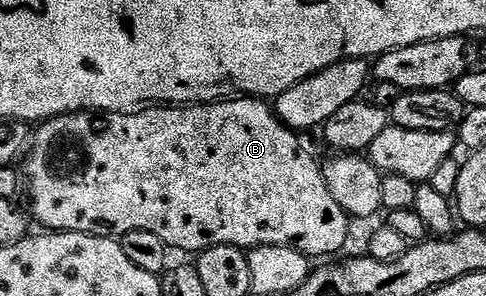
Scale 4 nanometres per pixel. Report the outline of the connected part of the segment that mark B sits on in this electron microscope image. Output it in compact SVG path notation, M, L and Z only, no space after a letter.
M234 96L234 97L231 97L231 98L230 98L230 99L229 99L229 100L215 100L215 101L213 101L213 102L211 102L211 103L209 103L209 104L182 104L182 105L178 105L178 104L174 104L174 105L171 105L171 106L169 106L169 105L166 105L166 104L162 104L162 105L159 105L159 106L158 106L158 107L157 107L157 108L156 108L156 109L153 109L153 110L156 110L156 111L154 111L154 112L148 112L148 111L149 111L149 110L146 110L146 111L143 111L143 112L123 112L123 113L121 113L121 114L102 114L102 115L101 115L101 116L99 116L99 115L98 115L98 114L97 114L97 113L94 113L94 112L83 112L83 113L80 113L80 114L62 114L62 115L60 115L60 116L59 116L59 117L58 117L58 118L47 118L47 119L46 119L46 121L45 121L45 122L43 122L43 123L41 123L41 125L39 125L39 126L38 126L38 127L37 127L37 129L35 129L35 130L34 130L34 131L33 131L33 134L32 134L32 145L31 145L31 147L30 147L30 149L29 149L29 151L28 151L28 155L27 155L27 158L26 158L26 159L25 159L25 162L26 162L26 161L27 161L27 162L26 162L26 166L25 166L25 165L24 165L24 177L25 177L25 179L26 179L26 181L27 181L27 183L28 183L28 195L29 195L29 194L30 194L30 210L31 210L31 211L30 211L30 210L29 210L29 213L30 213L30 214L31 214L31 215L32 215L32 218L33 218L33 214L32 214L32 213L34 213L34 218L35 218L35 220L36 220L36 221L38 221L38 222L39 222L39 224L40 224L40 225L42 225L42 226L39 226L39 227L42 227L42 228L45 228L45 229L46 229L46 230L47 230L47 231L50 231L50 232L65 232L65 233L67 233L67 234L91 234L91 235L92 235L92 236L100 236L100 237L101 237L101 238L116 238L116 239L119 239L119 240L121 240L121 239L122 239L122 238L123 238L123 236L124 236L124 235L126 235L126 234L127 234L127 233L128 233L128 232L136 232L136 231L137 231L137 230L143 230L143 231L144 231L144 232L152 232L152 233L153 233L153 234L155 234L155 236L160 236L160 240L164 240L164 241L165 241L165 242L166 242L166 245L167 245L167 247L170 247L170 248L173 248L173 249L174 249L174 246L175 246L175 248L176 248L176 249L178 249L178 250L187 250L187 252L188 252L188 253L190 253L190 254L191 254L191 256L197 256L197 255L199 255L199 254L201 254L201 253L202 253L202 251L203 251L203 250L206 250L206 249L208 249L208 248L209 248L209 246L219 246L219 245L220 245L220 244L228 244L228 245L229 245L229 246L241 246L241 247L243 247L243 248L253 248L253 247L256 247L256 246L293 246L293 247L294 247L294 249L295 249L295 250L299 250L299 251L300 251L300 252L301 252L301 254L304 254L304 255L307 255L307 256L309 256L309 257L310 257L310 258L311 258L311 259L314 259L314 260L317 260L317 258L318 258L318 257L320 257L320 256L321 256L321 254L334 254L334 253L336 253L336 252L337 252L337 250L338 250L338 249L340 249L340 248L341 248L341 246L342 246L342 245L344 245L344 244L345 244L345 242L346 242L346 237L348 237L348 236L349 236L349 234L350 234L350 225L352 225L352 222L351 222L351 219L350 219L350 218L349 218L349 217L348 217L348 216L347 216L347 214L345 214L345 212L343 212L343 211L342 211L342 209L341 209L341 208L340 208L340 204L336 204L336 200L335 200L335 199L334 199L334 197L333 197L333 196L332 196L332 192L328 192L328 184L327 184L327 183L326 183L326 181L325 181L325 180L324 180L324 176L323 176L323 175L322 175L322 166L321 166L321 165L319 165L319 163L317 163L317 164L316 164L316 163L314 163L314 158L313 158L313 156L312 156L312 155L310 155L310 154L309 154L309 152L308 152L308 151L306 151L306 150L305 150L305 148L304 148L304 147L302 147L302 142L301 142L301 140L300 140L300 139L298 139L298 138L301 138L301 137L299 137L299 135L298 135L298 134L297 134L297 133L295 133L295 131L293 131L293 130L291 130L291 129L290 129L290 127L288 127L288 126L285 126L285 124L283 124L283 122L281 122L281 120L280 120L280 119L279 119L279 118L278 118L278 116L277 116L277 114L275 114L275 113L274 113L274 111L273 111L273 109L271 109L271 107L270 107L270 106L269 106L269 105L267 105L267 103L266 103L266 102L265 102L265 101L263 101L263 99L261 99L261 98L247 98L247 97L245 97L245 96Z

